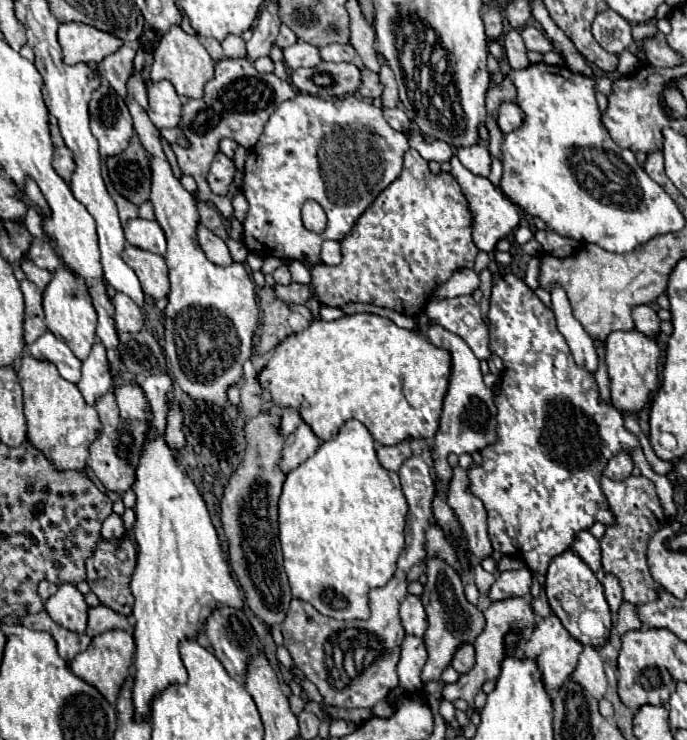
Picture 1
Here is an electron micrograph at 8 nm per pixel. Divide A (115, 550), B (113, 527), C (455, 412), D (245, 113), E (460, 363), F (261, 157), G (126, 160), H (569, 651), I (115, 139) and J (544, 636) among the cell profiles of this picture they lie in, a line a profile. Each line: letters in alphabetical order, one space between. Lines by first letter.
A
B
C E
D
F
G
H J
I

